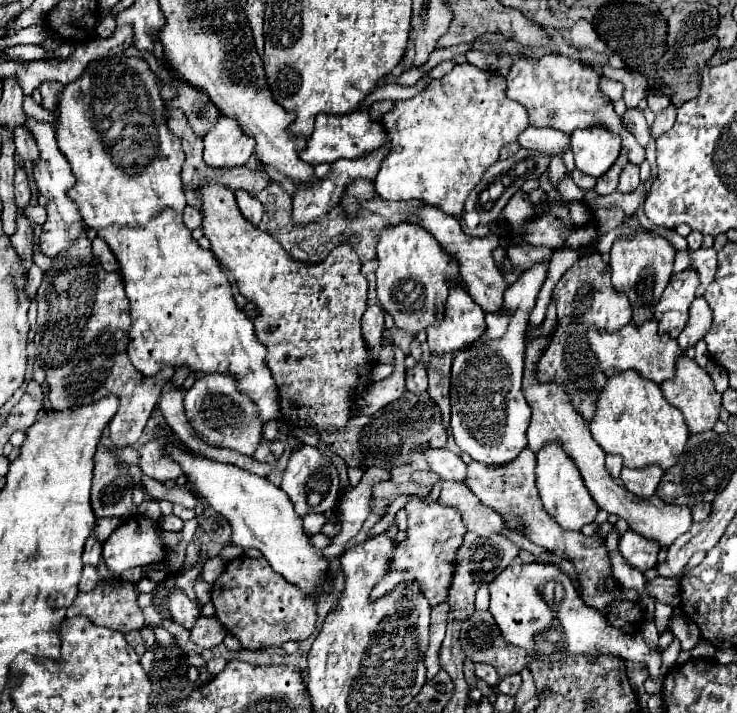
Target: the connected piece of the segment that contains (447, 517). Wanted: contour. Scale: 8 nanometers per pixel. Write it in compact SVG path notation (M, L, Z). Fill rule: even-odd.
M411 499L405 505L405 511L409 515L407 539L399 543L397 553L391 557L391 575L375 585L375 589L371 591L371 599L387 595L397 583L401 583L403 579L411 579L419 583L421 593L429 599L431 607L435 607L447 597L447 589L451 585L451 577L455 569L455 551L463 541L465 525L457 509L441 503L421 503L419 499ZM405 569L409 571L409 577L397 575L399 571Z

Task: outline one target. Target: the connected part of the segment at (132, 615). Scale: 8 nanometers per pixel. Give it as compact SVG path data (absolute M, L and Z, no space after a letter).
M103 561L99 563L97 570L99 578L101 578L99 587L95 587L89 593L77 593L73 605L67 609L67 619L75 617L75 615L85 615L91 623L103 625L109 629L117 629L121 633L129 633L133 629L143 627L143 613L137 607L137 597L139 597L137 587L133 583L124 581L121 576L111 573Z

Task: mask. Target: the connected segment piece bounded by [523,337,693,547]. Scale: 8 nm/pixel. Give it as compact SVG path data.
M543 337L543 339L537 339L537 341L529 343L527 353L525 353L523 393L525 393L525 399L527 399L529 407L531 407L531 411L533 411L531 423L529 423L529 429L527 429L527 439L531 443L531 451L537 453L541 447L545 447L545 443L553 443L553 441L559 443L561 447L565 447L565 453L577 465L577 469L579 469L579 473L581 473L581 477L585 481L585 487L593 495L599 509L605 509L607 513L625 519L629 523L629 529L639 533L641 537L649 539L649 541L655 541L661 547L669 547L679 535L689 531L689 527L693 525L691 511L685 509L685 507L667 505L655 495L649 497L649 499L641 499L641 497L629 493L621 479L615 479L615 477L611 477L607 473L607 469L605 469L605 451L591 437L591 431L585 425L585 421L581 419L581 415L571 407L565 389L561 389L555 383L539 383L537 377L535 377L537 361L539 361L543 349L547 347L547 341L549 339Z

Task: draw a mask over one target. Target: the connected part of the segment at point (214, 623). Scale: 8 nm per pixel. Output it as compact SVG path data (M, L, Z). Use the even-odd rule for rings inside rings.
M199 615L195 627L191 629L191 641L203 649L211 649L223 641L225 633L227 633L225 627L217 621L215 615L213 617Z

